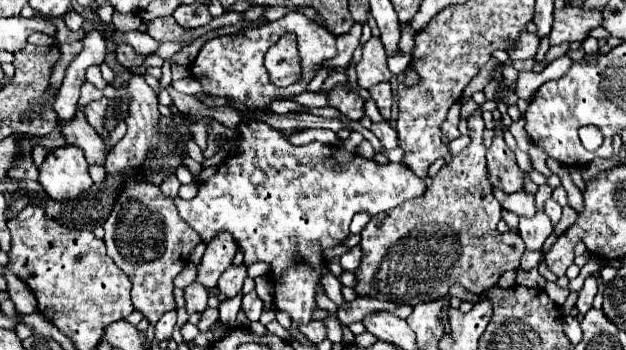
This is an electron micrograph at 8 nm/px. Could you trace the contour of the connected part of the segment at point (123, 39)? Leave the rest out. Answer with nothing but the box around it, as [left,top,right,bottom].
[114,31,160,57]

